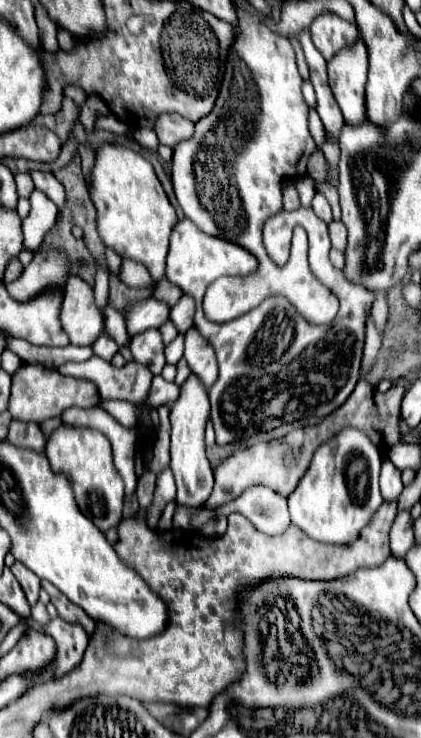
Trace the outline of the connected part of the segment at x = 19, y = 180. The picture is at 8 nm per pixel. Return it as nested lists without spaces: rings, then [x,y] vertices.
[[[16,174],[16,188],[18,188],[18,196],[24,196],[24,198],[28,198],[30,194],[32,194],[32,190],[34,190],[34,182],[32,182],[32,178],[30,178],[30,174]]]

